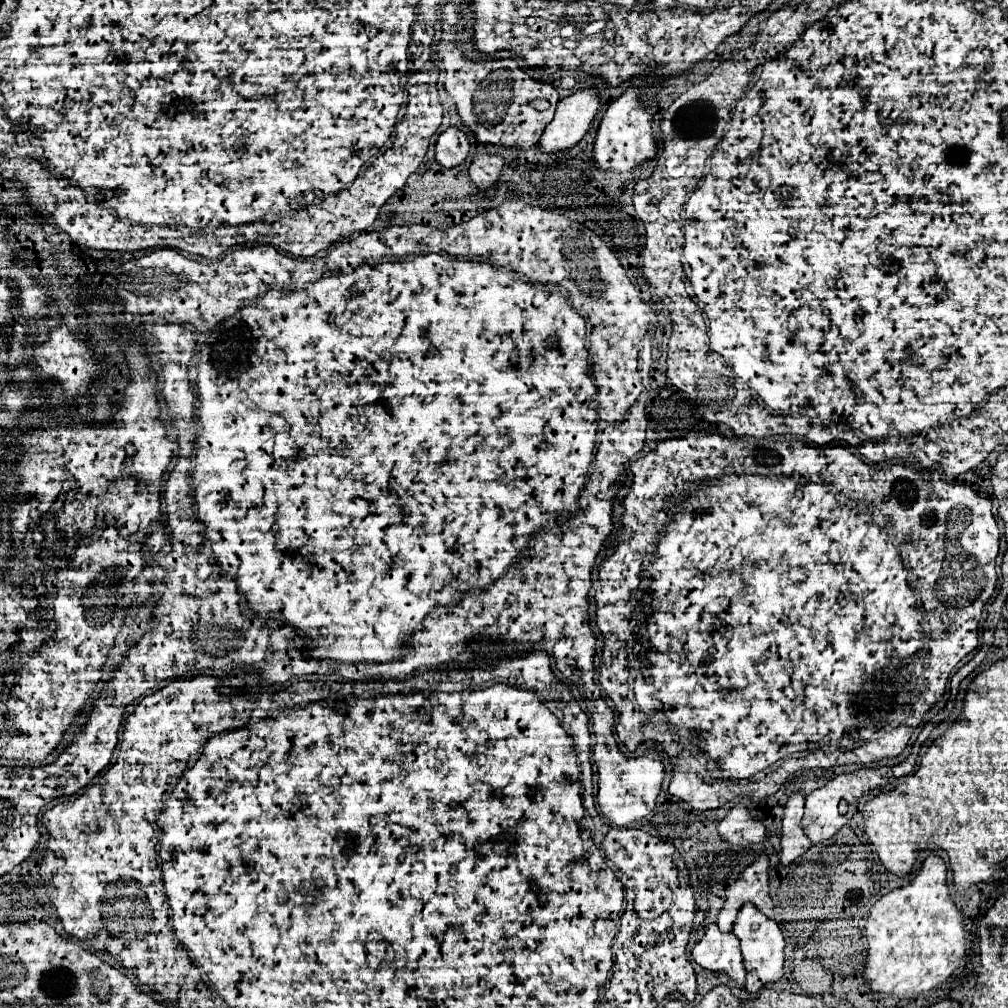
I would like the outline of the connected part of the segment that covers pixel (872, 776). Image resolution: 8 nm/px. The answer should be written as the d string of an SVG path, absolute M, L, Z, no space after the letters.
M940 710L932 719L932 722L928 722L924 725L918 738L916 739L912 752L909 757L898 764L898 766L880 766L880 768L858 768L854 772L846 772L846 774L840 774L836 778L832 778L830 782L826 782L826 786L822 786L820 790L814 790L806 796L806 810L804 810L804 818L802 818L802 828L804 828L804 834L812 840L812 844L818 844L822 840L828 840L832 838L854 814L854 808L856 808L856 802L860 796L868 794L872 788L878 788L878 786L884 786L890 782L890 778L903 777L912 773L918 758L920 747L929 738L933 726L932 724L949 719L950 712L946 710Z

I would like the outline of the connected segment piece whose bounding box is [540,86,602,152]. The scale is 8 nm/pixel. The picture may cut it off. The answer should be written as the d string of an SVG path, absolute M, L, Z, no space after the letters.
M588 86L576 90L574 94L562 98L556 108L554 120L546 126L540 146L544 152L560 152L572 148L588 132L598 108L600 108L598 90Z

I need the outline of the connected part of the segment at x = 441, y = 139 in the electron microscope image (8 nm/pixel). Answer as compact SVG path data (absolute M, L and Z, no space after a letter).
M450 126L438 136L436 160L446 168L454 168L466 160L468 150L470 150L468 136L460 132L456 126Z

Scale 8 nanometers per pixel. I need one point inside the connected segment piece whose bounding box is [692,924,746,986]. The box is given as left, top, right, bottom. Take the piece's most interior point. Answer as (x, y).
(720, 951)

